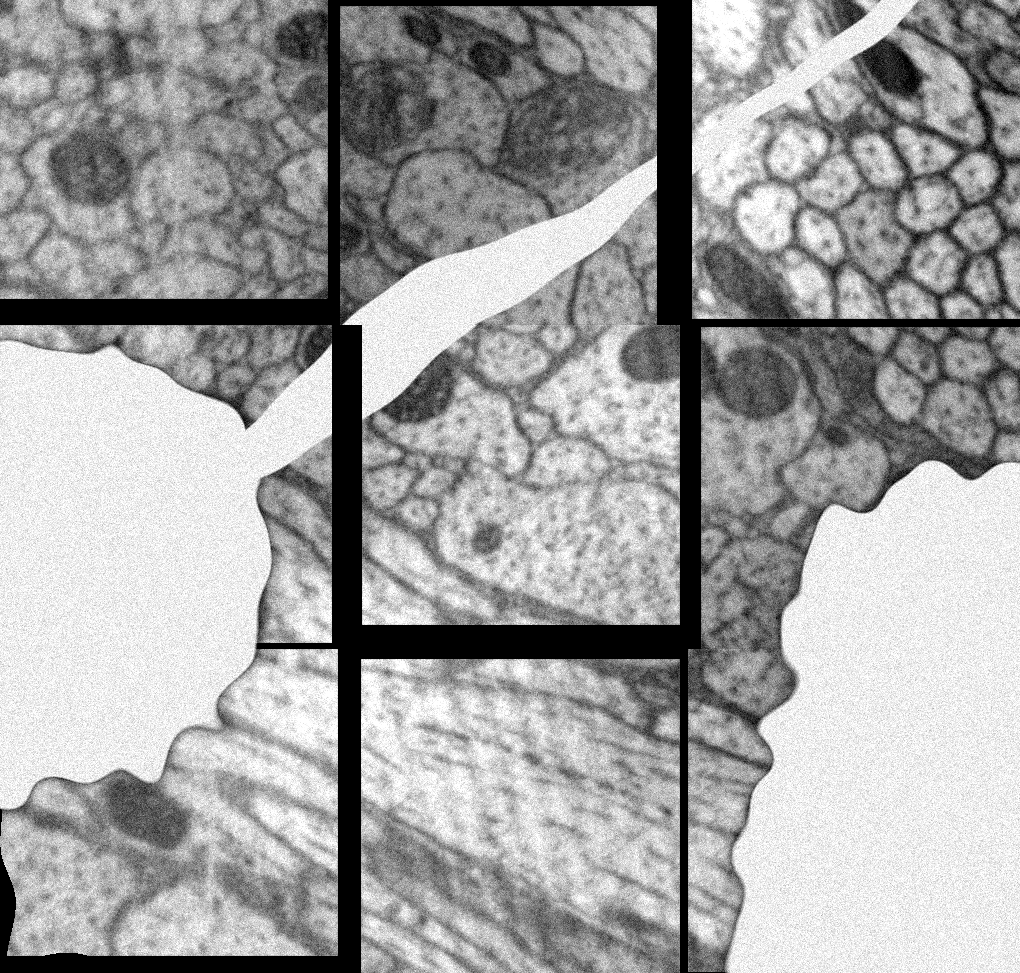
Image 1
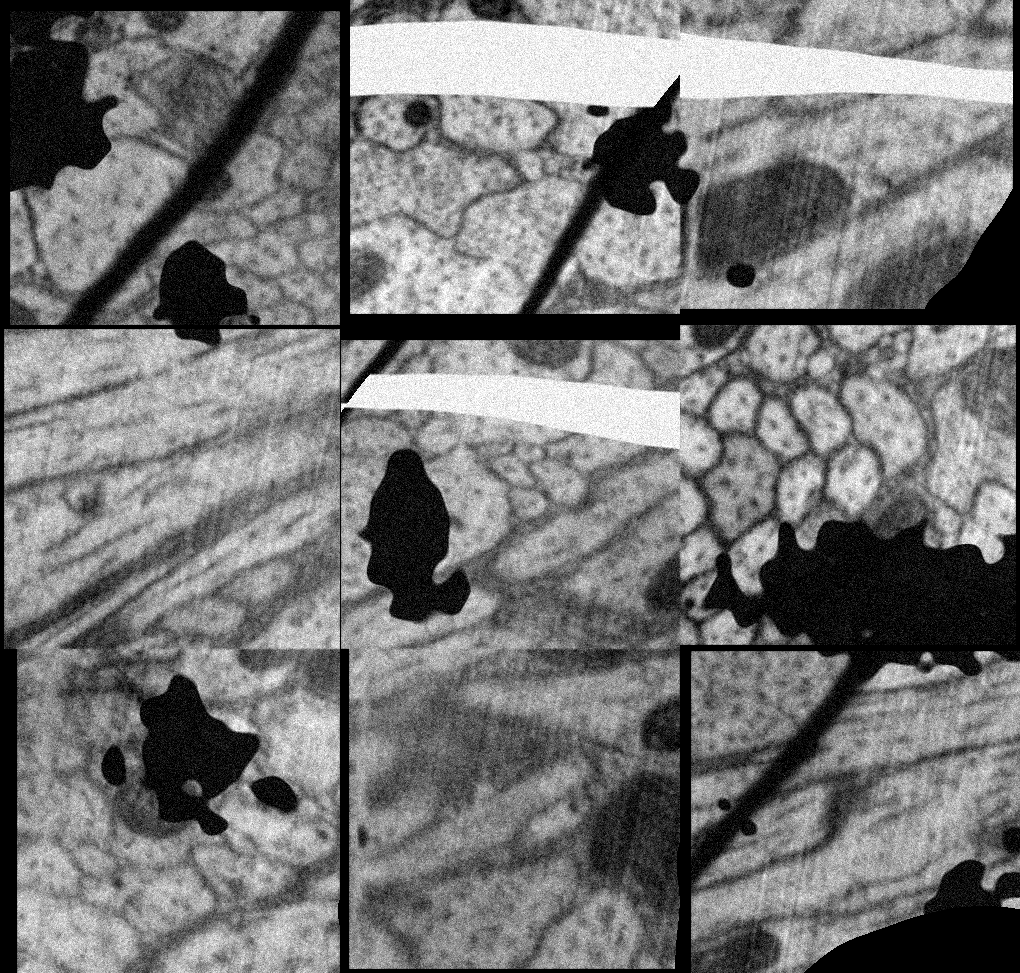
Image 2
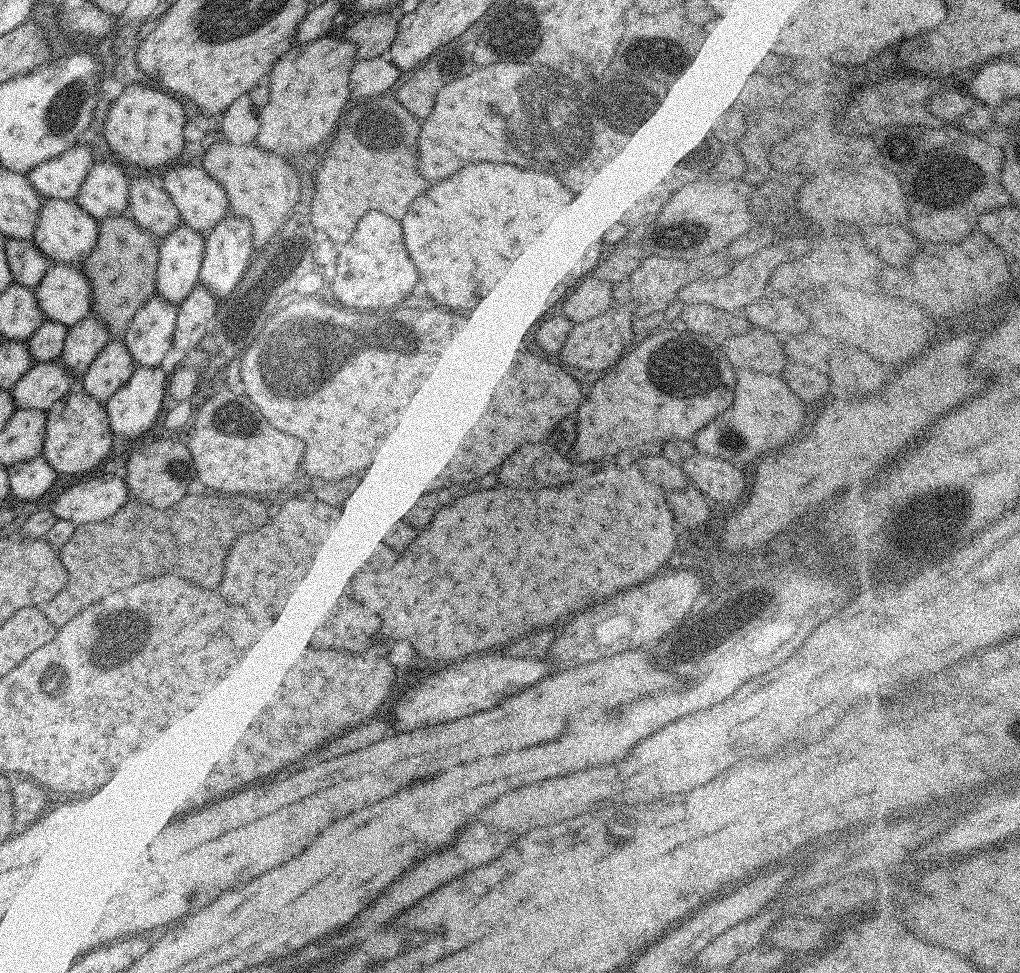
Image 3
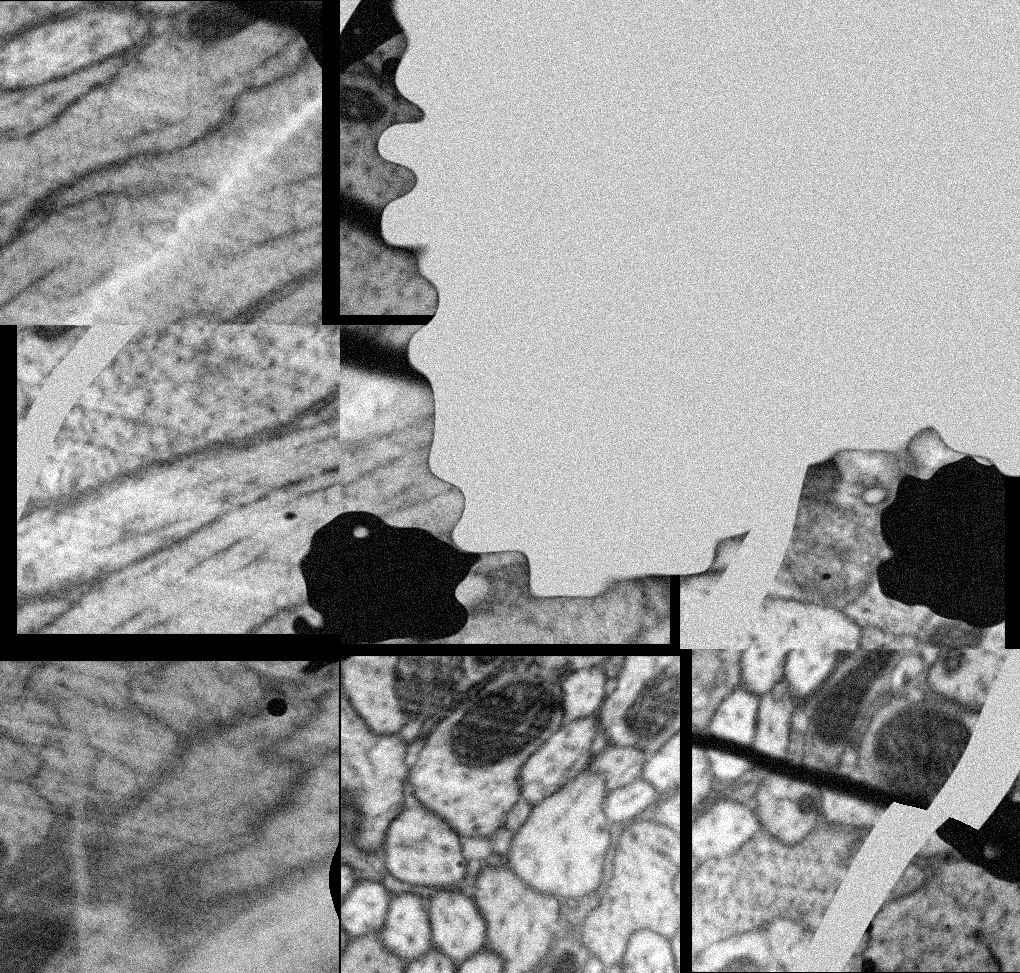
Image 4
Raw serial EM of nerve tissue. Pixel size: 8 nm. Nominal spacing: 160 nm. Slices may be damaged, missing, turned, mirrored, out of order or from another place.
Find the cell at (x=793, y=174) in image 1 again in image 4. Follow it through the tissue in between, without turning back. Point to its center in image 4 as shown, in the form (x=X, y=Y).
(x=459, y=928)

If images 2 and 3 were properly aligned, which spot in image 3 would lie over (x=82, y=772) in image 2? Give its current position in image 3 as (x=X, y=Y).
(x=858, y=164)

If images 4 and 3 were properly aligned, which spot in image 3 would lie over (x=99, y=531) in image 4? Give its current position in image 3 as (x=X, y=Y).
(x=192, y=861)

